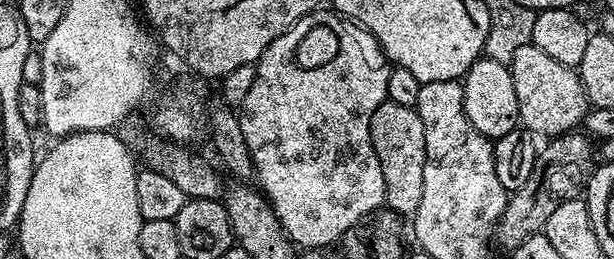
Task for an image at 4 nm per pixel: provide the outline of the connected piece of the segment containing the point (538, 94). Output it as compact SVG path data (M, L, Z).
M533 43L520 45L508 66L512 73L512 86L516 89L518 118L526 130L533 131L538 137L553 137L573 132L585 120L588 102L575 68L560 65L560 61L548 57L548 53L536 49Z

